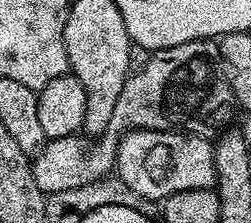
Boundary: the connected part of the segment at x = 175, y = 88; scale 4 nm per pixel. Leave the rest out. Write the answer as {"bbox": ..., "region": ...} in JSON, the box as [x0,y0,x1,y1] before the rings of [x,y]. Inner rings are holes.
{"bbox":[31,39,235,195],"region":[[[204,39],[181,43],[177,47],[156,49],[152,52],[149,63],[141,71],[130,74],[121,87],[121,95],[113,106],[113,119],[109,119],[109,127],[104,133],[94,138],[95,145],[90,145],[83,135],[50,139],[38,153],[34,154],[31,166],[33,179],[37,179],[37,187],[41,187],[44,195],[54,195],[57,192],[67,192],[73,188],[85,187],[106,178],[116,168],[115,156],[118,153],[120,138],[133,129],[148,129],[149,131],[195,134],[210,138],[224,128],[223,120],[230,115],[235,105],[235,96],[231,90],[231,79],[221,59],[221,51],[214,40]]]}

